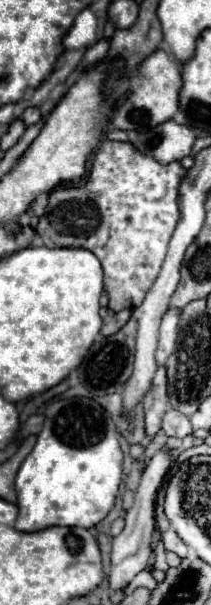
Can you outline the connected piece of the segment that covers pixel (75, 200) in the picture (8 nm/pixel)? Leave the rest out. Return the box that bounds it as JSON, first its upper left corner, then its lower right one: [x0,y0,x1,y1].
[36,139,186,311]

